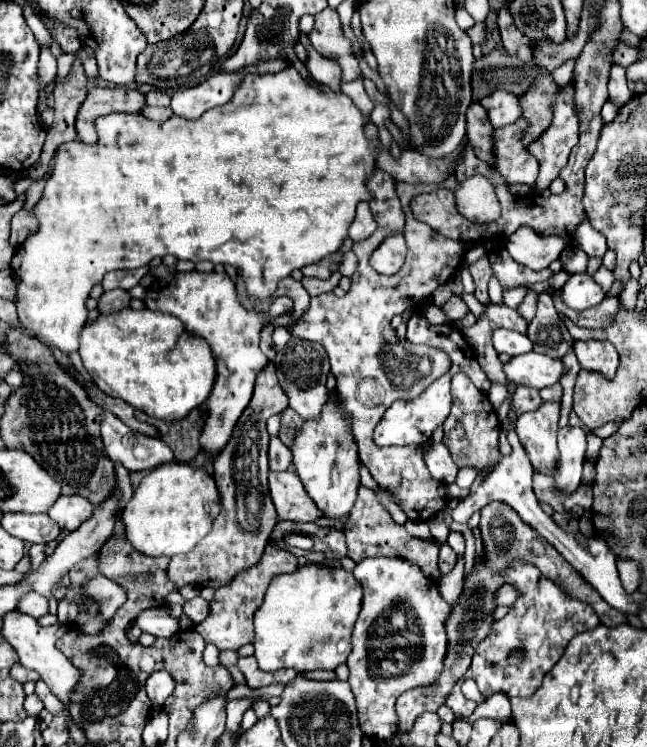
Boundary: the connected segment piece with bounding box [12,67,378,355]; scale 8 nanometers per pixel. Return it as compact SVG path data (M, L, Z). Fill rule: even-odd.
M288 67L286 71L280 71L280 73L274 73L274 75L250 75L250 77L246 77L244 83L242 83L242 87L234 93L234 99L232 99L230 103L206 111L206 113L204 113L200 119L196 119L196 121L188 121L188 119L182 119L182 117L178 117L178 115L170 117L170 119L164 121L164 123L150 121L150 119L146 119L144 115L128 115L128 113L110 113L110 115L106 115L106 117L100 117L100 119L96 121L96 131L98 131L98 137L100 137L98 145L92 145L92 147L90 147L90 145L86 145L86 143L72 141L72 143L64 143L64 145L56 151L56 167L54 167L54 173L52 173L52 177L46 181L46 189L44 189L44 195L42 195L40 203L34 207L36 217L38 217L38 221L40 221L40 231L38 231L36 235L30 235L30 237L16 249L16 255L12 257L12 269L14 269L14 273L16 273L18 279L20 279L20 285L18 285L18 305L16 305L16 307L18 307L18 315L20 315L22 325L24 325L26 329L34 331L36 337L38 337L44 345L56 345L56 347L58 347L62 353L66 353L66 355L72 353L72 351L78 351L78 335L80 335L80 331L82 331L82 327L84 327L84 321L86 321L86 315L88 315L88 311L86 311L86 299L88 299L88 295L90 295L90 289L92 289L96 283L100 283L102 277L104 277L108 271L116 271L116 269L138 269L138 267L148 265L154 257L164 257L164 255L174 255L174 257L178 257L178 259L188 259L188 261L192 261L192 263L198 263L198 261L204 261L204 259L206 259L206 261L212 261L212 263L230 263L230 265L234 265L234 267L244 275L246 285L248 285L248 293L252 295L252 299L256 301L256 305L258 305L260 301L264 301L264 299L270 299L272 293L274 293L276 287L278 287L278 281L284 279L286 275L290 275L294 269L302 269L304 265L318 263L322 257L326 257L326 255L330 255L330 253L336 253L336 251L342 247L344 239L348 237L348 227L350 227L350 223L354 221L356 205L358 205L360 201L370 201L370 199L372 199L372 195L370 195L368 189L366 189L366 179L376 171L376 157L374 157L374 153L376 153L378 143L376 143L376 141L370 141L370 139L364 135L364 125L366 125L366 117L360 113L360 109L354 105L354 101L352 101L348 95L344 95L342 91L332 91L332 89L326 87L326 85L320 85L320 87L310 85L294 67Z

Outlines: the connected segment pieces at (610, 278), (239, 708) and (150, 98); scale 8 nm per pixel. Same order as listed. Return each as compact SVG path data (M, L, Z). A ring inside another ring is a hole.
M603 265L596 271L593 278L602 285L602 289L604 289L604 291L608 291L615 281L612 271L608 270Z
M234 699L228 703L228 721L226 721L226 731L238 731L240 723L242 723L242 715L248 707L254 705L254 699Z
M150 91L150 93L146 93L146 103L148 103L148 105L168 107L168 105L170 105L170 95L164 93L164 91Z

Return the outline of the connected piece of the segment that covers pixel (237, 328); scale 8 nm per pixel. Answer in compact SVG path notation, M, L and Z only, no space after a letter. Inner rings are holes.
M190 271L190 273L172 273L166 279L154 281L146 289L144 305L146 309L152 309L152 311L176 315L186 327L190 327L192 333L204 337L212 347L216 367L218 367L218 377L216 377L212 395L206 401L210 415L206 419L200 445L204 447L204 451L214 455L228 443L234 423L238 421L238 417L242 415L242 411L248 407L252 399L256 375L268 363L266 355L258 347L260 331L266 325L266 317L272 319L274 315L284 315L292 307L292 303L286 297L276 297L268 311L244 309L236 297L236 285L226 275L226 271L222 273Z

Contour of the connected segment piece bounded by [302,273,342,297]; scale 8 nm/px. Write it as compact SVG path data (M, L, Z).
M334 273L330 279L326 279L326 281L322 281L322 279L314 279L314 277L304 277L302 279L302 285L304 285L304 289L310 293L310 297L316 297L316 295L320 295L320 293L324 293L324 291L332 291L334 287L338 287L338 281L340 281L340 273Z

